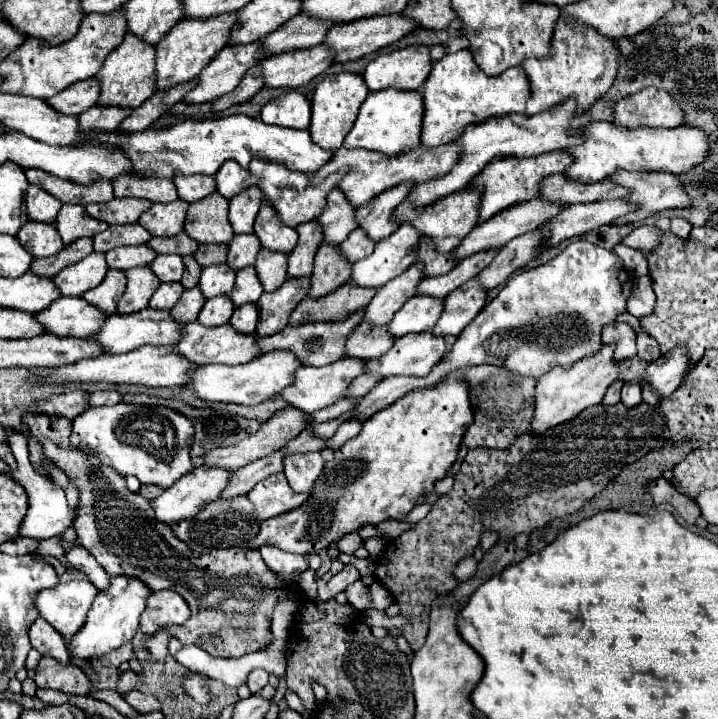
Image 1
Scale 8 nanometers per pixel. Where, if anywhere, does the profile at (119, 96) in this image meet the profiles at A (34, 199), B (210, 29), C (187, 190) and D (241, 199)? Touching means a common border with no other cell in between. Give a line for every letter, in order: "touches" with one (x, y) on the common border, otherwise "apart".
A: apart
B: touches (154, 68)
C: apart
D: apart

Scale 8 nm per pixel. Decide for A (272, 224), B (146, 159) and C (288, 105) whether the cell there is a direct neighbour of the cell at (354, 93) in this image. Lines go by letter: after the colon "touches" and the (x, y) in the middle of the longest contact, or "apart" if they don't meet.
A: apart
B: touches (316, 144)
C: touches (310, 115)

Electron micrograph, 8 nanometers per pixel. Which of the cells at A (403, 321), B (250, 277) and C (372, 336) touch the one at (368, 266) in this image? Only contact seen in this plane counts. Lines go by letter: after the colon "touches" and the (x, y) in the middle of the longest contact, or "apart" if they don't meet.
A: apart
B: apart
C: apart

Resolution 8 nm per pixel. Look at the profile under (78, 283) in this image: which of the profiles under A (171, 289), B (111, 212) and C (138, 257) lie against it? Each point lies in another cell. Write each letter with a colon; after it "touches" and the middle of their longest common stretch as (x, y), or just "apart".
A: apart
B: apart
C: touches (105, 261)

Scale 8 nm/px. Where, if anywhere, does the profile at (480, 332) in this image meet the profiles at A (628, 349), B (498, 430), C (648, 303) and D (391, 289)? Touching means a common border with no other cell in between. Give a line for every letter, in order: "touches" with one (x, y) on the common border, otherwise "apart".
A: touches (603, 329)
B: touches (500, 366)
C: touches (630, 294)
D: apart

